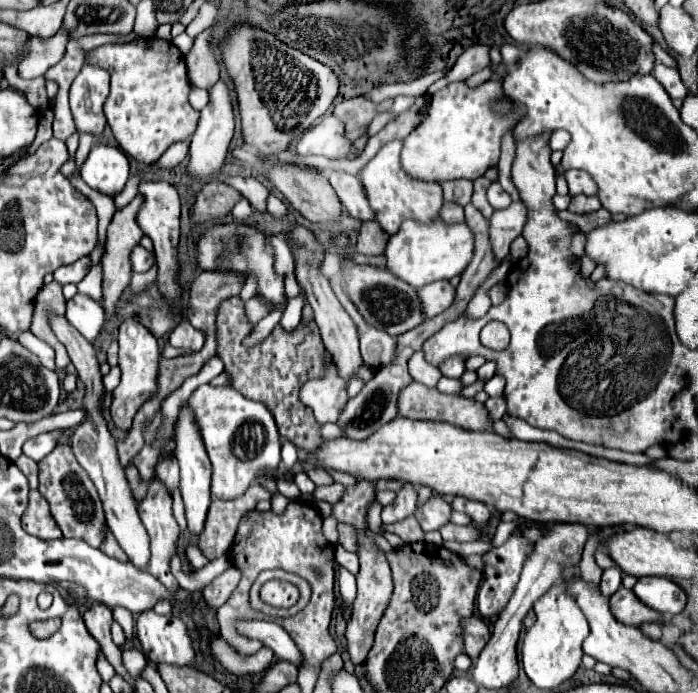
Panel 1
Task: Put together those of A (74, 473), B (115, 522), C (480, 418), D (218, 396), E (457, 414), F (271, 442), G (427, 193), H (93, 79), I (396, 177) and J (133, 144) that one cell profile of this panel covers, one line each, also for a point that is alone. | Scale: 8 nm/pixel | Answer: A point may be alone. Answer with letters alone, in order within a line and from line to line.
A
B
C E
D F
G I
H
J

